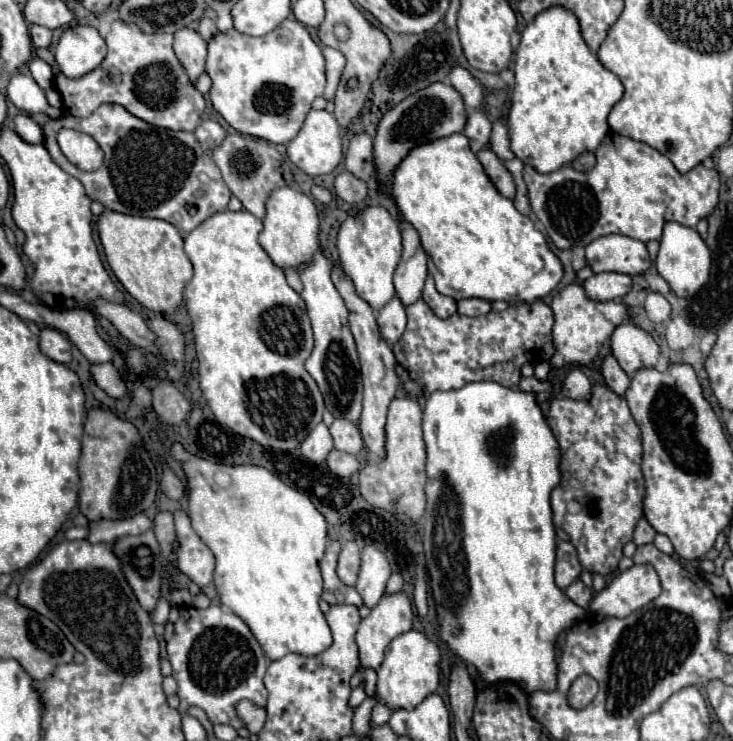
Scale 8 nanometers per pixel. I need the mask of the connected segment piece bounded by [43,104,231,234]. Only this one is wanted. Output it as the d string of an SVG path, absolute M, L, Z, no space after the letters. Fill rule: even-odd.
M103 104L87 118L61 116L49 120L43 126L43 134L45 148L49 150L51 158L67 174L81 180L91 200L99 200L109 210L133 216L161 218L187 234L211 214L225 210L231 198L231 192L225 186L219 168L201 150L197 138L193 138L191 132L163 132L131 116L123 106ZM61 128L73 128L89 134L105 152L103 166L93 172L83 172L77 166L73 166L57 148L57 144L53 144Z

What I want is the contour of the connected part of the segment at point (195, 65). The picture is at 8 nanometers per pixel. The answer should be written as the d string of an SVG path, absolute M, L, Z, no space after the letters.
M183 28L179 32L175 32L175 54L179 58L179 62L183 64L187 78L191 84L197 84L197 78L205 72L205 58L207 58L207 42L203 42L203 38L191 30L191 28Z

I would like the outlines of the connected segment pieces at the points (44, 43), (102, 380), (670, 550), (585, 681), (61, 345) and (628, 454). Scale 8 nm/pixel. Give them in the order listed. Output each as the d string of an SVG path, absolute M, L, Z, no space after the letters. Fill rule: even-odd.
M33 24L33 26L29 28L29 34L31 34L31 40L33 40L33 44L35 44L37 48L47 48L47 46L51 44L51 30L45 28L45 26Z
M103 362L103 364L91 364L91 376L95 378L97 386L101 390L105 390L111 398L123 400L127 396L125 392L125 382L119 376L119 372L115 370L115 366L111 362Z
M656 534L653 543L661 552L669 555L670 557L675 554L673 545L667 536Z
M579 676L573 684L571 684L571 690L569 690L569 704L573 708L585 708L597 694L597 682L591 678L591 676Z
M43 328L41 330L39 348L45 356L49 356L55 362L69 364L69 360L72 359L71 342L59 330L55 330L55 328Z
M593 386L589 402L555 398L551 402L547 424L561 448L561 484L551 492L555 526L571 536L577 558L591 574L611 576L623 558L623 546L631 542L633 528L643 516L643 476L641 476L641 432L635 424L625 398L613 394L607 386Z

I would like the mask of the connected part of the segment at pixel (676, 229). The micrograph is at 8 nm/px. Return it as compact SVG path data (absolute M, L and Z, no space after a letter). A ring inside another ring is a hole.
M667 222L661 236L661 248L659 248L655 266L658 273L669 282L671 290L681 298L695 296L705 282L709 280L712 256L707 244L701 240L701 236L687 226L681 226L677 222Z

